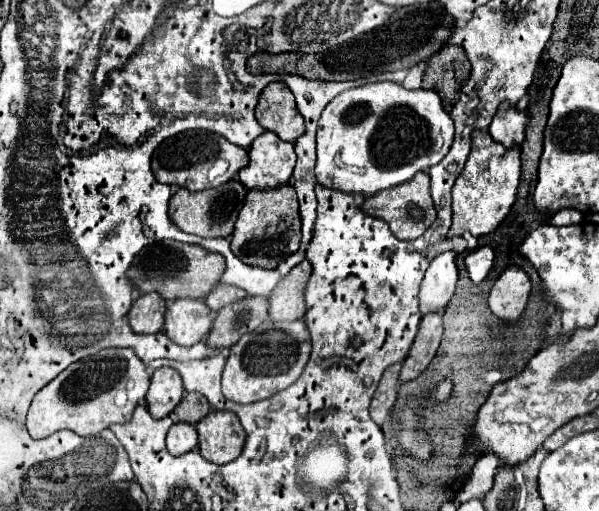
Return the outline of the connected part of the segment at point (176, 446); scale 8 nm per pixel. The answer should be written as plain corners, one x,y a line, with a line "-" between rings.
177,422
167,432
167,450
173,456
181,456
185,452
191,452
197,446
197,432
191,424

